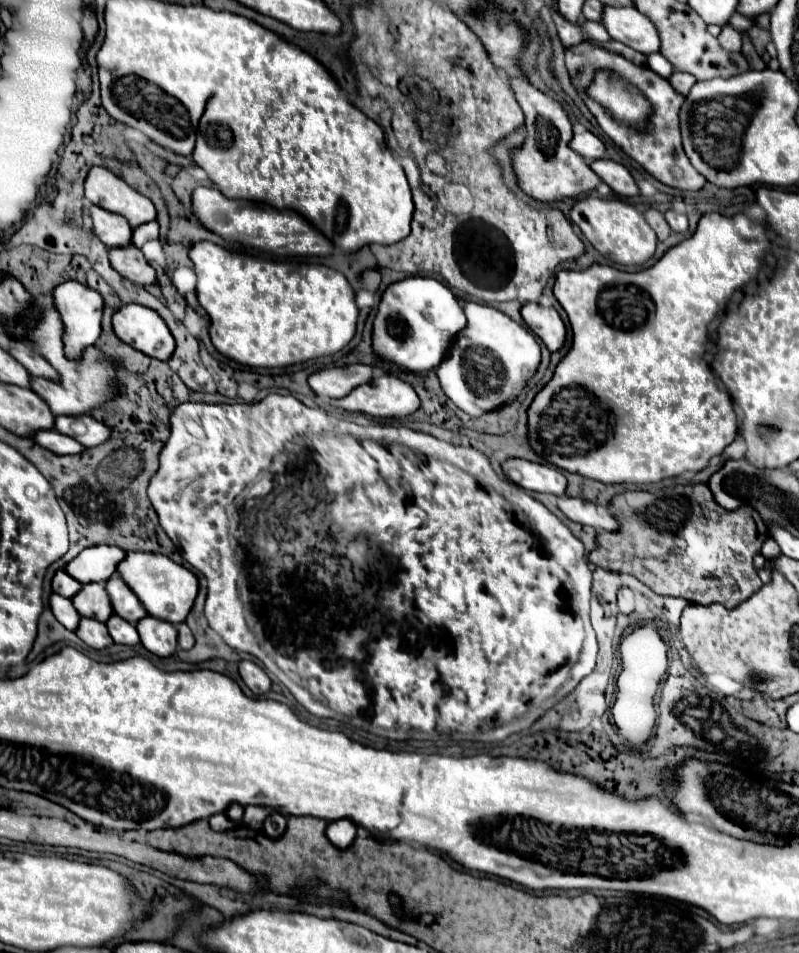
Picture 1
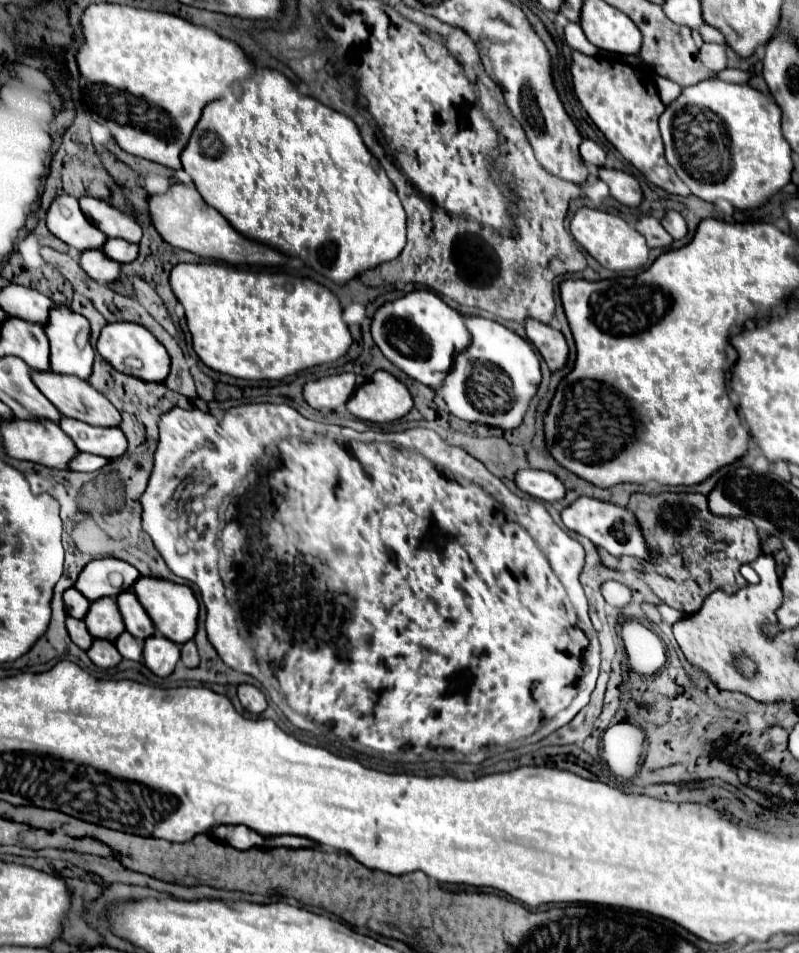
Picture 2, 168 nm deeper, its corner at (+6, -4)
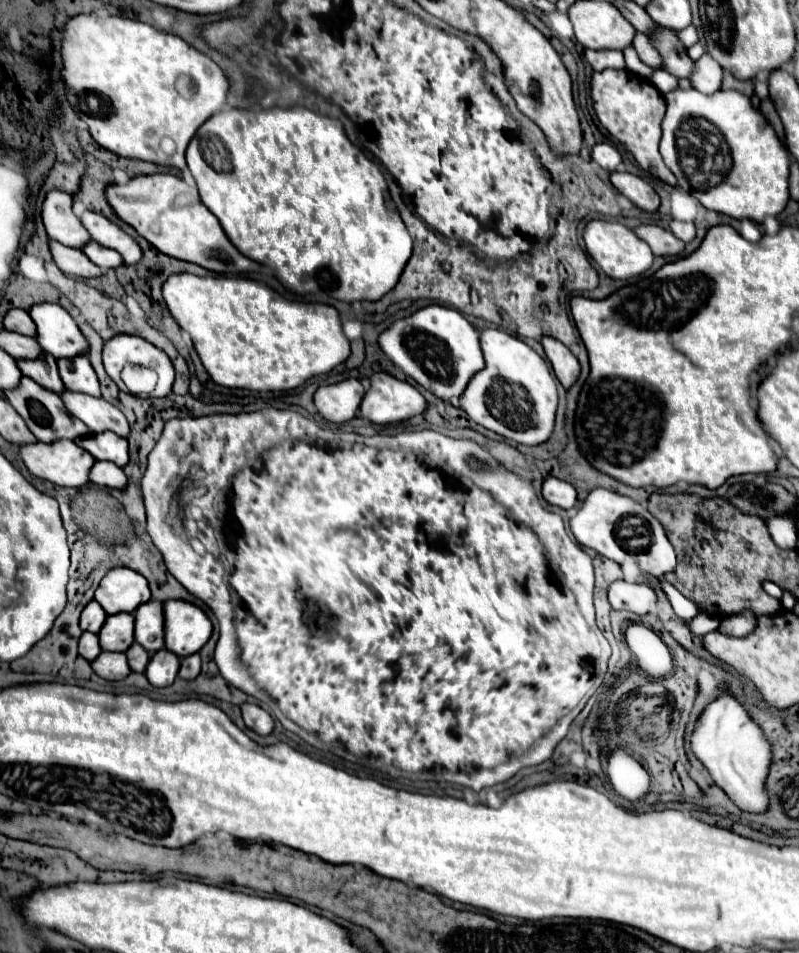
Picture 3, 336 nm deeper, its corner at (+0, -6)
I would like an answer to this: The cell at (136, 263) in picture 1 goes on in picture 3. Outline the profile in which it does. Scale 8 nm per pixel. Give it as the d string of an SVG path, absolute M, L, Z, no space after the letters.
M49 241L49 251L53 255L55 265L65 275L83 277L83 279L101 277L101 269L97 269L97 265L89 263L89 259L81 253L81 249L73 249L73 247L65 247L65 245L57 243L57 241Z

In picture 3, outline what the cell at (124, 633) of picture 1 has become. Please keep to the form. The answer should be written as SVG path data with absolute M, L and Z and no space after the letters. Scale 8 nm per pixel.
M133 643L127 651L125 651L125 655L127 655L127 661L129 661L129 667L131 667L131 671L137 671L137 673L143 673L145 671L145 667L147 667L147 663L149 663L149 653L141 647L141 645L137 645L137 643Z

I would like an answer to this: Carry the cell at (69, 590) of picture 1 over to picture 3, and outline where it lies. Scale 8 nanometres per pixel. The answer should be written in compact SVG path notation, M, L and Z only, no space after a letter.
M91 601L83 613L81 613L81 621L79 621L79 627L83 631L91 631L91 633L99 633L103 621L105 621L105 611L101 609L101 605L97 605L97 601Z

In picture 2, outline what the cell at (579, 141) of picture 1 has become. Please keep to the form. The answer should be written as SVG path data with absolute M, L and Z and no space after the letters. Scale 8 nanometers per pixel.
M585 139L579 147L579 153L581 153L581 159L585 161L585 165L591 165L591 167L601 167L605 163L605 151L593 143L591 139Z

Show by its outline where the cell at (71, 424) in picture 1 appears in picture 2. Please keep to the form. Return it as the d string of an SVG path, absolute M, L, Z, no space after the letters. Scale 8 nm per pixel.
M61 417L59 425L79 451L111 459L123 455L127 449L127 439L119 427L95 427L73 417Z

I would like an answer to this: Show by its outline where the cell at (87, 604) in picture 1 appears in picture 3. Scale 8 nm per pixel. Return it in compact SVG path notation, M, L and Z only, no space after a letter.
M115 613L109 615L97 633L103 651L125 651L133 643L133 615Z

